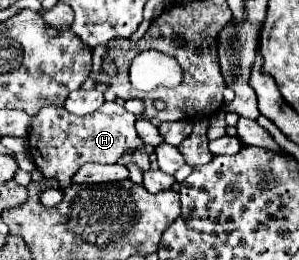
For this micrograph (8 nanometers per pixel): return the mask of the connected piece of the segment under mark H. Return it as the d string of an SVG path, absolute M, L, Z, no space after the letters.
M103 103L101 109L85 117L71 115L65 107L45 107L33 117L29 133L29 155L35 161L37 169L51 179L57 179L59 185L71 185L73 173L85 163L117 163L117 159L129 149L143 149L145 143L135 131L135 115L125 111L123 105Z

